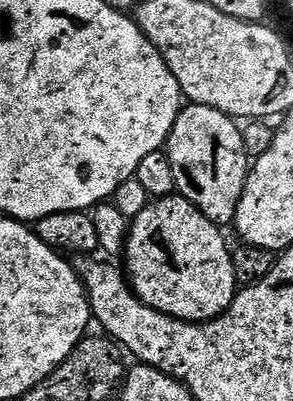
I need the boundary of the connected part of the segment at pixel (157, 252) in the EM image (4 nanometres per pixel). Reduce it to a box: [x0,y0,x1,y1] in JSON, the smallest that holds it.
[123,194,239,322]

